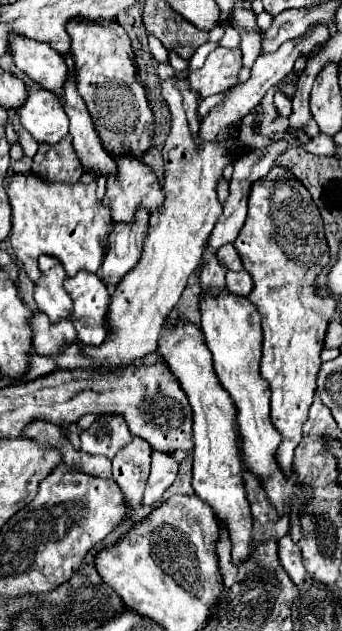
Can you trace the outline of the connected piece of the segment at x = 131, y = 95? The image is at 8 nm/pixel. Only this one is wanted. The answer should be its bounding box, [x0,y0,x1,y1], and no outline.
[66,19,154,157]

